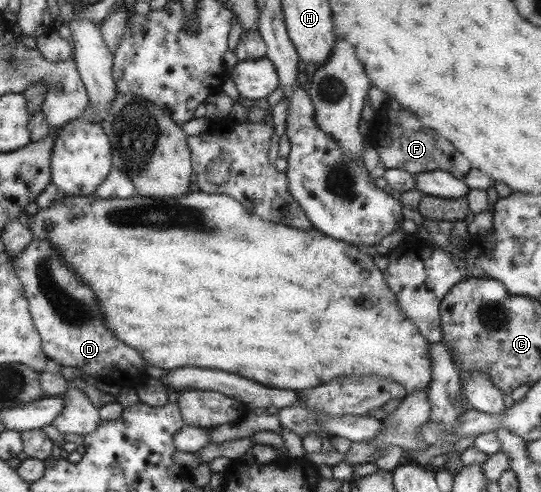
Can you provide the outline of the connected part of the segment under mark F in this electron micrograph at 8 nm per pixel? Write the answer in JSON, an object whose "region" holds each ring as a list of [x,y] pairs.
{"region":[[[385,97],[377,113],[377,120],[368,127],[370,144],[378,153],[379,161],[385,169],[402,169],[410,174],[442,170],[456,179],[462,180],[470,171],[471,164],[445,138],[441,138],[433,129],[422,128],[418,118],[410,115],[410,110],[402,109],[394,98]]]}

